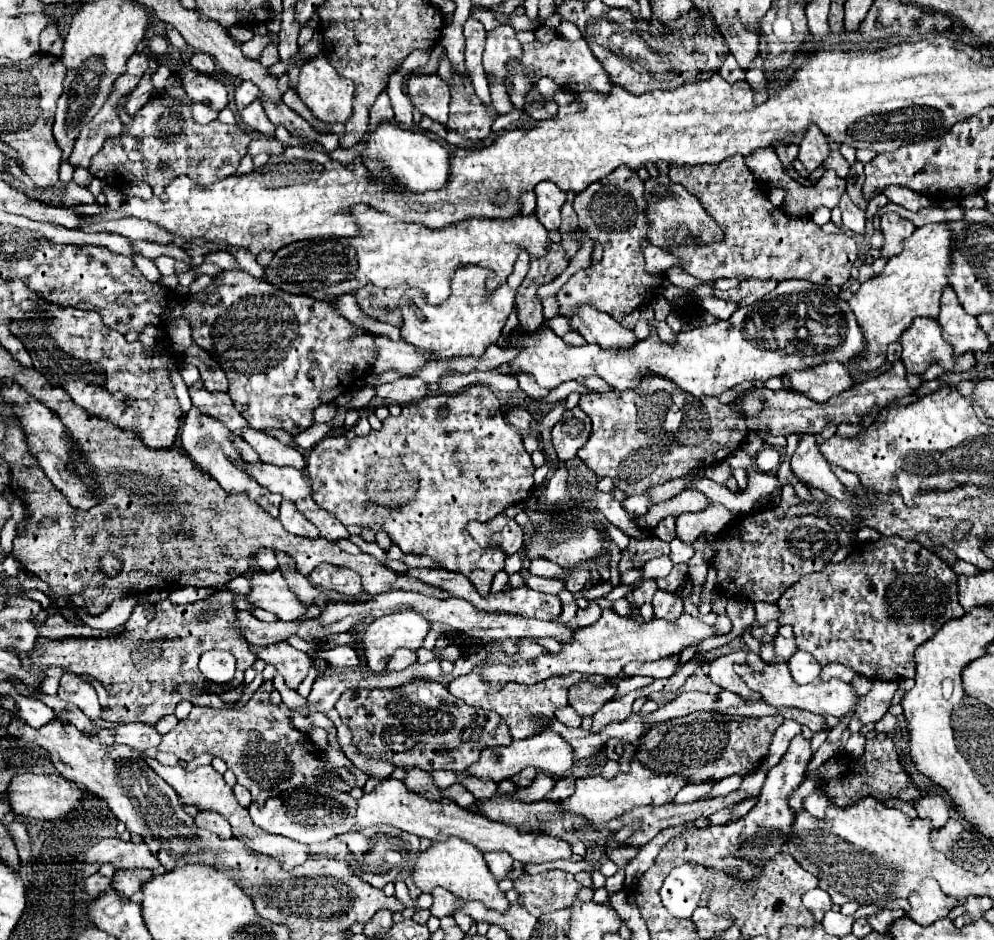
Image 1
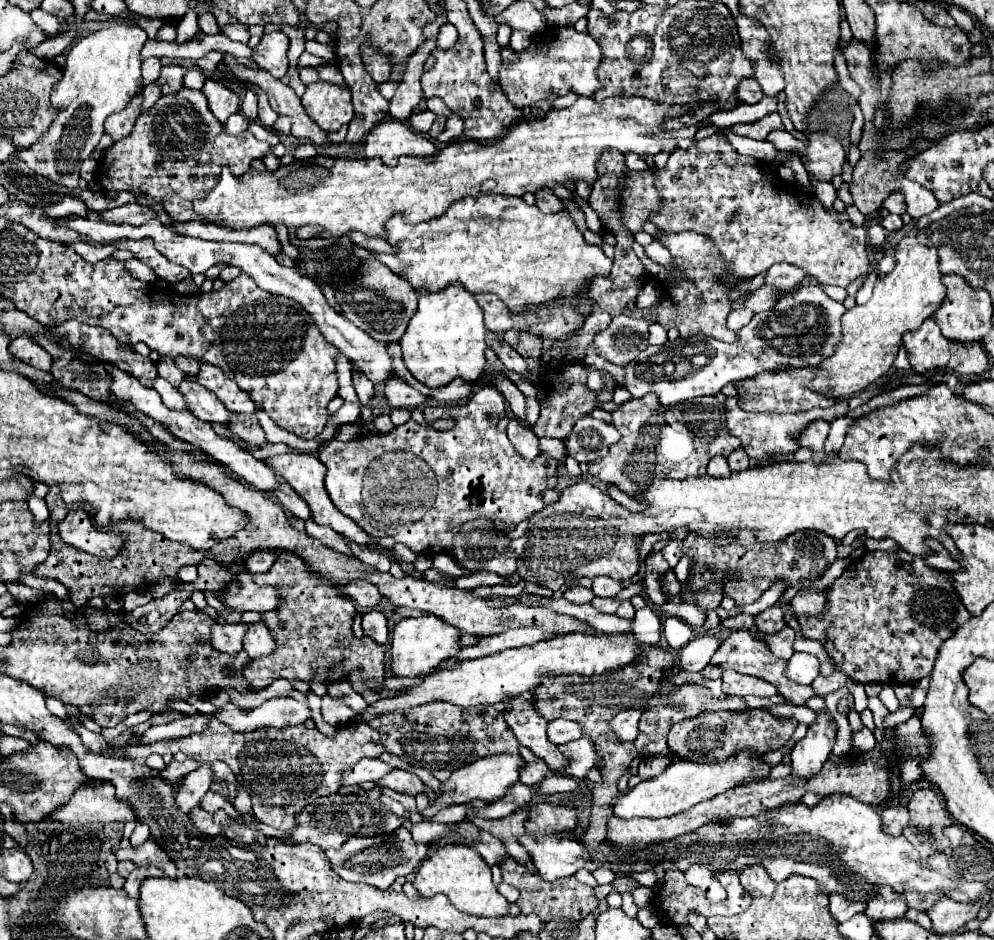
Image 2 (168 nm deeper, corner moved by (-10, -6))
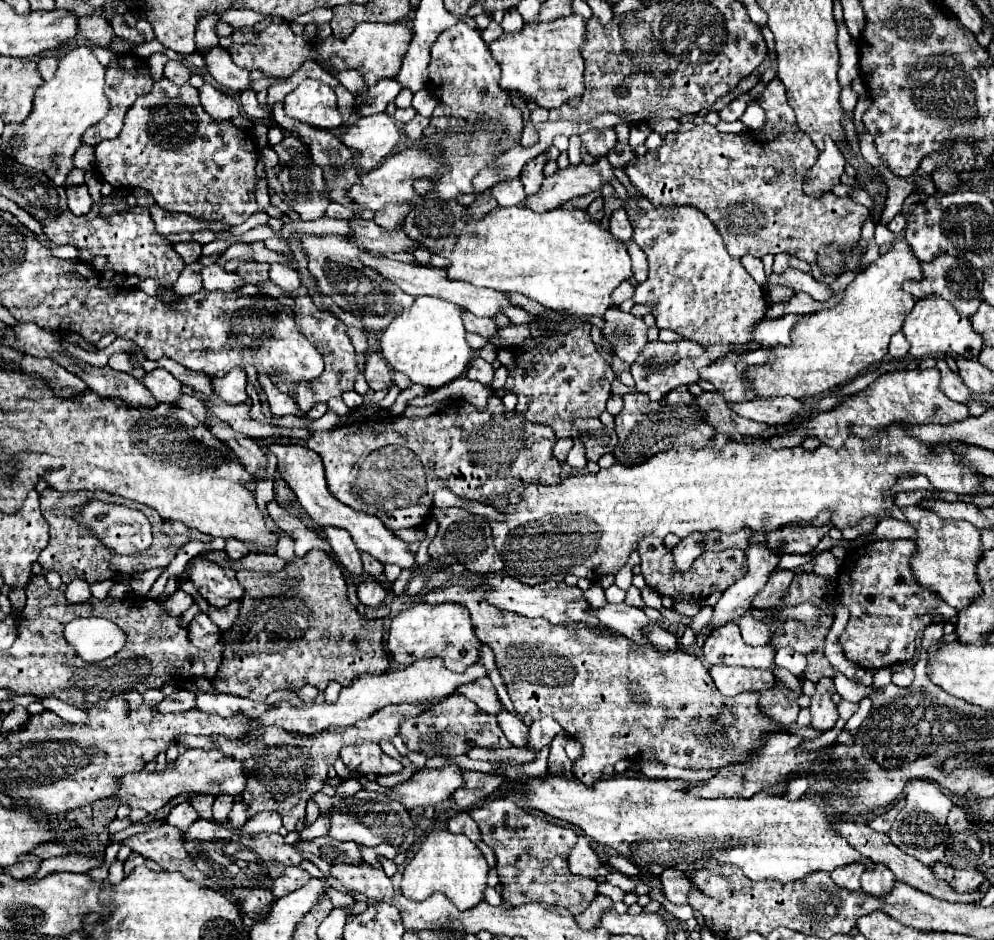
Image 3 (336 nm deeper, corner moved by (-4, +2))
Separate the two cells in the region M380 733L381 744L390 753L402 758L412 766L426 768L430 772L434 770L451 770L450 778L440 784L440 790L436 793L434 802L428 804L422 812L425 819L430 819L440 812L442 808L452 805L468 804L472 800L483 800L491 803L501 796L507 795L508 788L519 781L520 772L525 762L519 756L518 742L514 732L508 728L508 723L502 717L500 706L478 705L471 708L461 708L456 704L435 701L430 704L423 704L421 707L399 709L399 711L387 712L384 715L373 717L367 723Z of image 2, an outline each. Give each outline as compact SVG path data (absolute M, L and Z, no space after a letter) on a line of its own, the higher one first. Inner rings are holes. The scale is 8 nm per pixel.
M435 701L421 707L399 709L373 717L367 723L380 733L381 744L390 753L402 758L412 766L434 770L463 768L464 765L498 754L519 755L518 742L514 732L502 717L500 706L478 705L461 708L456 704Z
M498 754L479 758L472 764L464 765L463 768L454 769L450 778L440 784L434 802L430 802L421 815L425 819L430 819L446 806L468 804L472 800L483 800L486 803L498 800L501 796L507 795L508 788L511 788L512 784L519 781L524 765L525 762L519 755Z

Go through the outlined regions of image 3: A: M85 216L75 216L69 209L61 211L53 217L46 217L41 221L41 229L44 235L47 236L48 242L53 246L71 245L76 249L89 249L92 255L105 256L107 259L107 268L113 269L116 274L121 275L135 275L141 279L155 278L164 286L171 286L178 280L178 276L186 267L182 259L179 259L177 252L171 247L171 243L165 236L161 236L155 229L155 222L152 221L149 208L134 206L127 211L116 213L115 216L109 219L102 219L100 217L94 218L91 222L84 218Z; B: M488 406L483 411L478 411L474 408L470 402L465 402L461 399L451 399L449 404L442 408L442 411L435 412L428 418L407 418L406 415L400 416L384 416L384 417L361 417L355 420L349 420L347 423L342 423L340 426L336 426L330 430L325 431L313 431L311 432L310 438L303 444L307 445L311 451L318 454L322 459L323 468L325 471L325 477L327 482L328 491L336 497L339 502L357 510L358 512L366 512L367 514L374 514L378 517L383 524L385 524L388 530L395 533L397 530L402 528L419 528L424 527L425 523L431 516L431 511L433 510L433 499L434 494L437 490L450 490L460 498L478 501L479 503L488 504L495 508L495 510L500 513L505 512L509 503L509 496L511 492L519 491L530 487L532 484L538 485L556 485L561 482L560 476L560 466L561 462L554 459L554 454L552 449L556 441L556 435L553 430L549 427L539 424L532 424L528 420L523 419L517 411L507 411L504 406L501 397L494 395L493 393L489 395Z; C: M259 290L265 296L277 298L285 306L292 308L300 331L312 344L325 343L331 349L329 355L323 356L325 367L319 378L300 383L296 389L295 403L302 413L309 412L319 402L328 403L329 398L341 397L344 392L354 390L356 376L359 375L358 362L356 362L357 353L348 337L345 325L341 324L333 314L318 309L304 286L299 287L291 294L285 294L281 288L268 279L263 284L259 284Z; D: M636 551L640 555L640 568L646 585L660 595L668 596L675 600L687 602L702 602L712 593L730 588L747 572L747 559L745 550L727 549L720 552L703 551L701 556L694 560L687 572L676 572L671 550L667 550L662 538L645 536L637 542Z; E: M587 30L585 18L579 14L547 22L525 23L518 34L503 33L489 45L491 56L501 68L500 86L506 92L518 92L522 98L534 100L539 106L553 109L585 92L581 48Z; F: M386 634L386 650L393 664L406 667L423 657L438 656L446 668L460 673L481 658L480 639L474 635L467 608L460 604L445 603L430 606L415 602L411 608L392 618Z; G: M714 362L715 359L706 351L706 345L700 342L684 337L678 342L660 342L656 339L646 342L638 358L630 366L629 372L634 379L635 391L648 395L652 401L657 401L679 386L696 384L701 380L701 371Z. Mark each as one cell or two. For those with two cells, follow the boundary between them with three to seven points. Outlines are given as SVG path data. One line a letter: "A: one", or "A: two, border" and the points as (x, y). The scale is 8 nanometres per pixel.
A: one
B: one
C: one
D: one
E: one
F: one
G: one

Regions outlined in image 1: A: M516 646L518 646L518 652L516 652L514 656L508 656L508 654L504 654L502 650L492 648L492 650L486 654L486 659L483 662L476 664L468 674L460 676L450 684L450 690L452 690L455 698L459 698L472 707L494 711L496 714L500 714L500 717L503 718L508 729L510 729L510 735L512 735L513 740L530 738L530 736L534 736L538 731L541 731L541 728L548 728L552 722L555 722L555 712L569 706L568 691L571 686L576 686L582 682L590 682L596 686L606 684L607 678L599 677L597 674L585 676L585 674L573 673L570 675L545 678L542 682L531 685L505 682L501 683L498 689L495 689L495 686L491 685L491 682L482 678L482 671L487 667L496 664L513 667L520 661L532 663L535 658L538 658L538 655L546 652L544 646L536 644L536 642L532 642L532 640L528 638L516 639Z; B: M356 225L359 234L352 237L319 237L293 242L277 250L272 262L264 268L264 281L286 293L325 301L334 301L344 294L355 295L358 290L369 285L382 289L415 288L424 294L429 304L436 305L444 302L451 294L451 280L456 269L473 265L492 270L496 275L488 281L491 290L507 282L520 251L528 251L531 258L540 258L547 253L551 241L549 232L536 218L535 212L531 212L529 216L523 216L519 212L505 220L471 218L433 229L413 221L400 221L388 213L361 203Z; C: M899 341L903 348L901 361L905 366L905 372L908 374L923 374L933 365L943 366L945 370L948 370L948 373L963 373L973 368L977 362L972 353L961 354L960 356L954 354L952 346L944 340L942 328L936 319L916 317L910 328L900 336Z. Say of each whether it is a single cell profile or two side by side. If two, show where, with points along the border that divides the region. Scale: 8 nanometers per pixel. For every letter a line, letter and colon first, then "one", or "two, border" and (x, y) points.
A: one
B: one
C: one

